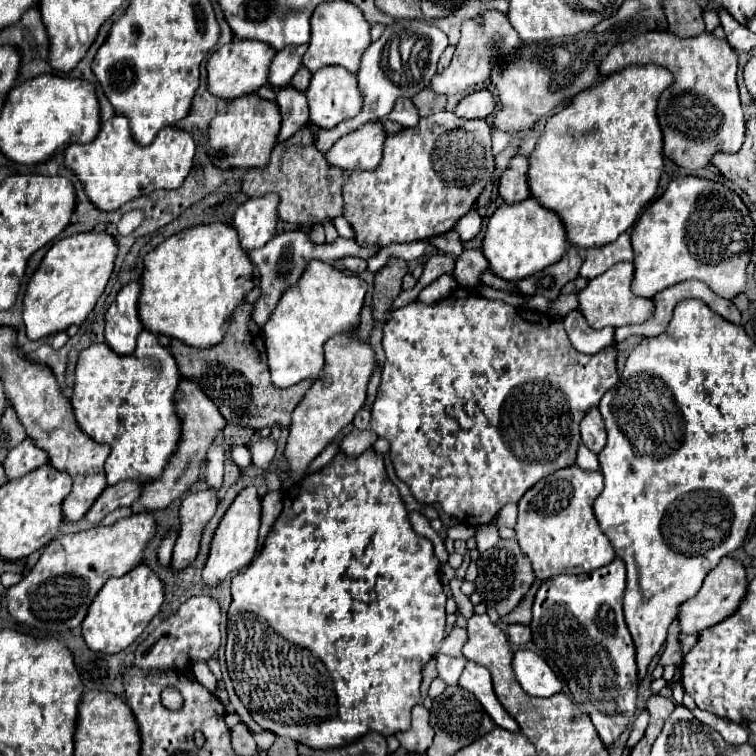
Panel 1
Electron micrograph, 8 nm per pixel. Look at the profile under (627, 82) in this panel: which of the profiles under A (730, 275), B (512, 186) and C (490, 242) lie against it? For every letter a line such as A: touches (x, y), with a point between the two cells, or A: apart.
A: touches (642, 212)
B: touches (527, 177)
C: touches (557, 214)

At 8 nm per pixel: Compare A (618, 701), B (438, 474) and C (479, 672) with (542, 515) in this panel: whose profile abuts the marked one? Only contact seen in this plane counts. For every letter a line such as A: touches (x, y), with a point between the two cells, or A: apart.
A: touches (579, 574)
B: touches (543, 478)
C: apart

